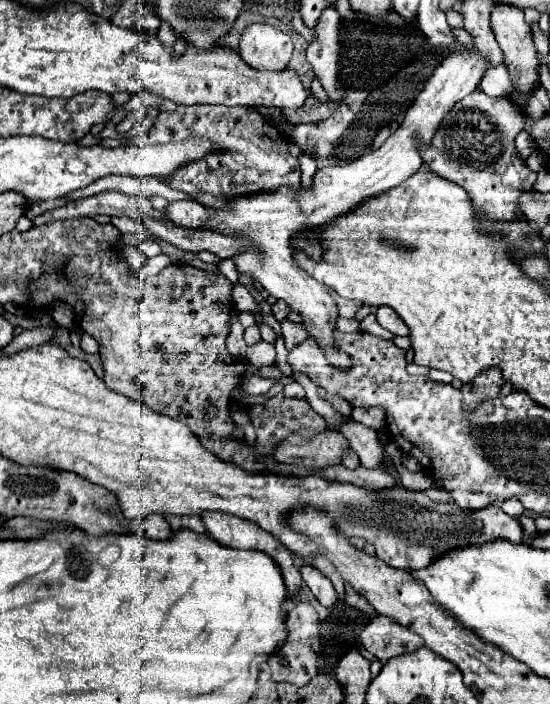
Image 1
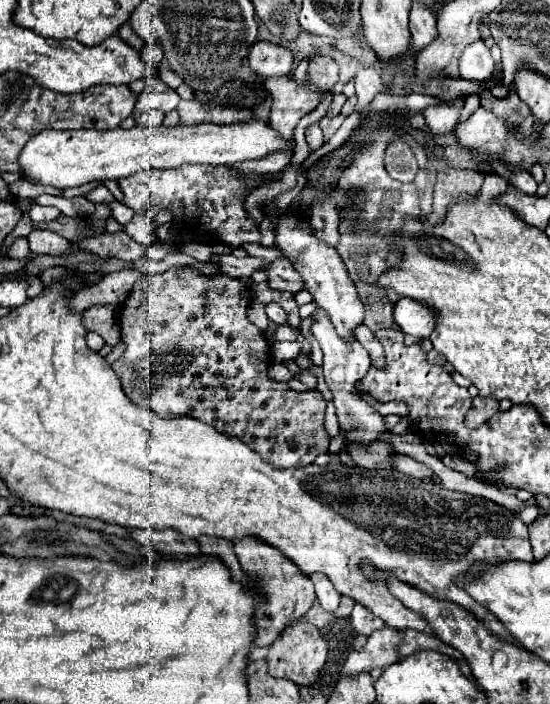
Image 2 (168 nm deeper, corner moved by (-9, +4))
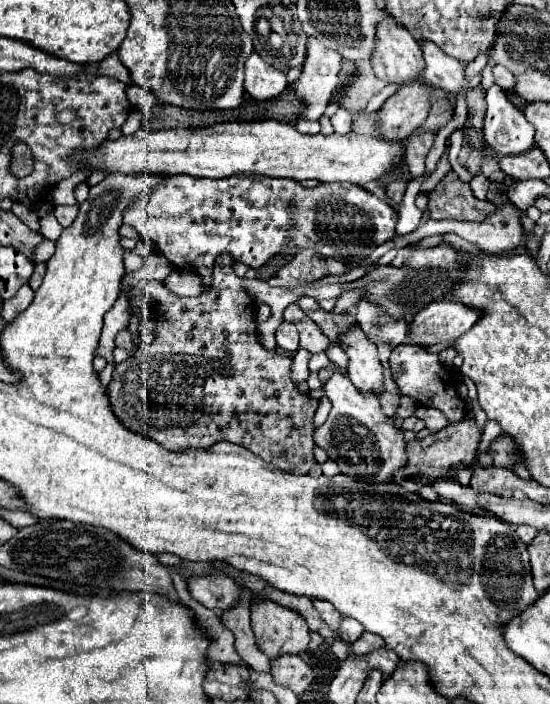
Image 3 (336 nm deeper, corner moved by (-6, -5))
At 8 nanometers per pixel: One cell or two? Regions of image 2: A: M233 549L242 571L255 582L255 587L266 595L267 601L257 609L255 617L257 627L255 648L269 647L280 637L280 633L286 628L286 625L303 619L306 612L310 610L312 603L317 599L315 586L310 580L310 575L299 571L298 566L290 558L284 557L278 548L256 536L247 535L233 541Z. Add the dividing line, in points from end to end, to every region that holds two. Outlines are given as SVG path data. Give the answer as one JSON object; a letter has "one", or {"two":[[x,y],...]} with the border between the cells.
{"A":"one"}

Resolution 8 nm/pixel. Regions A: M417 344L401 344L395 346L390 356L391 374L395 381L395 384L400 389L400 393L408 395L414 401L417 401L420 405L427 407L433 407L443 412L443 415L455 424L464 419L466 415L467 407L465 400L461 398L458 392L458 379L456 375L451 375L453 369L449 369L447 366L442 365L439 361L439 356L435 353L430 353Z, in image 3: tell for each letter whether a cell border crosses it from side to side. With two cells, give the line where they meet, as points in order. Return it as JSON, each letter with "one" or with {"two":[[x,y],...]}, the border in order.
{"A":"one"}

